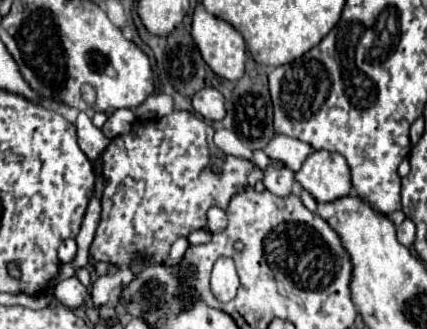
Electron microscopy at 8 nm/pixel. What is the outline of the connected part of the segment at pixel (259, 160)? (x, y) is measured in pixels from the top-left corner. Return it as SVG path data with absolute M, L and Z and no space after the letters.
M257 149L257 151L253 151L253 155L251 155L251 163L253 163L253 165L257 165L259 169L265 169L269 163L271 163L271 165L275 165L275 167L283 167L281 163L277 163L277 161L269 159L269 157L267 157L263 151L259 151L259 149Z

